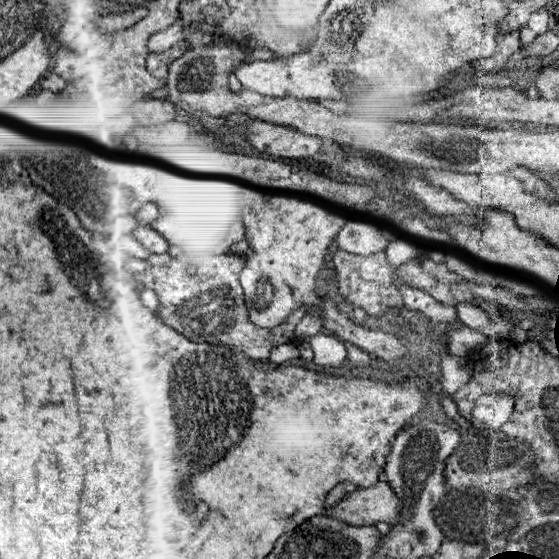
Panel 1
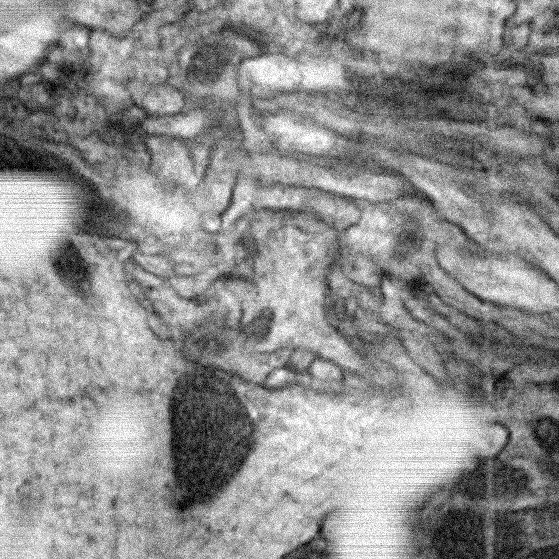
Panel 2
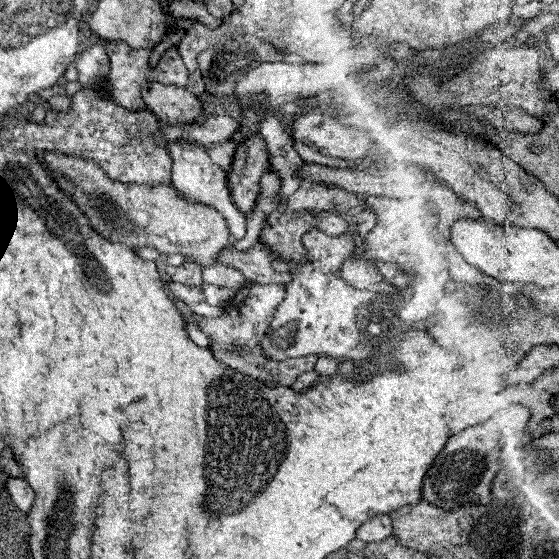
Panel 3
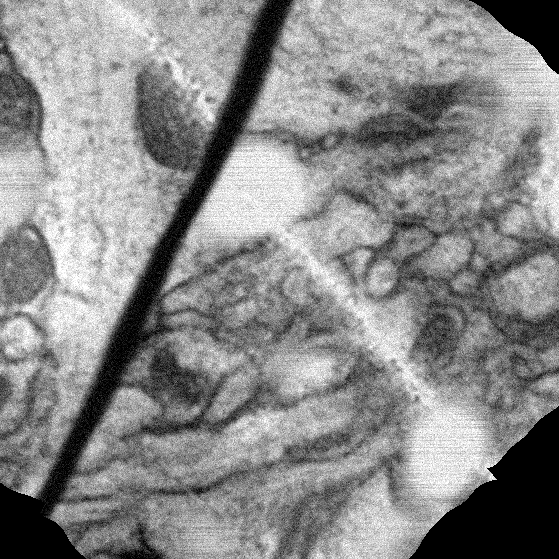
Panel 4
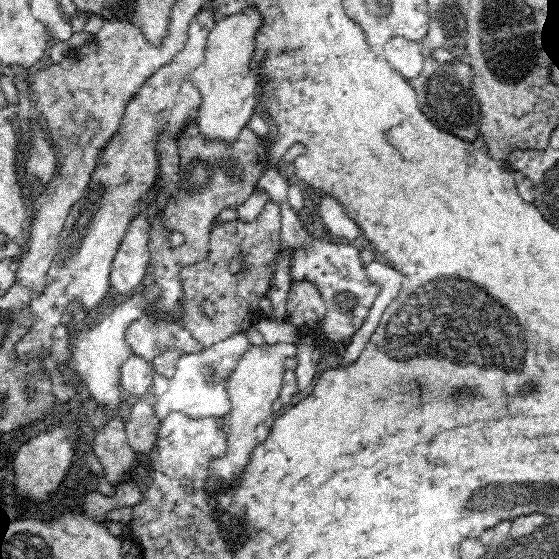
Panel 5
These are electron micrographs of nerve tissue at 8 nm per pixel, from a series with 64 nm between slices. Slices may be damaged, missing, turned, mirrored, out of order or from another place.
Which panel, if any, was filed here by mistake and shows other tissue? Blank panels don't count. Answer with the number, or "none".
none

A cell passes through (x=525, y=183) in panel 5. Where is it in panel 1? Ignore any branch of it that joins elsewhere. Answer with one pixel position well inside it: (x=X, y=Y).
(x=342, y=490)

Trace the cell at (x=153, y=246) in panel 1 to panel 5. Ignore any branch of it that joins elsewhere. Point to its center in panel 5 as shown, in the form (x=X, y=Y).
(x=290, y=387)

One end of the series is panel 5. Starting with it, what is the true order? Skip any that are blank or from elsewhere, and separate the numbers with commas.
5, 4, 3, 2, 1

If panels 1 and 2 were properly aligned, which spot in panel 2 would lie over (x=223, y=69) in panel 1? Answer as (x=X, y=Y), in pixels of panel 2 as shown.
(x=233, y=60)

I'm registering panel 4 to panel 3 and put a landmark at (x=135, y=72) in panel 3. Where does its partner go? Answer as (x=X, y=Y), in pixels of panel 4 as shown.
(x=489, y=249)

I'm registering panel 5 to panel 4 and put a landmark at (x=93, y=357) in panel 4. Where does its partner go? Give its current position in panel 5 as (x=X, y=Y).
(x=345, y=94)

